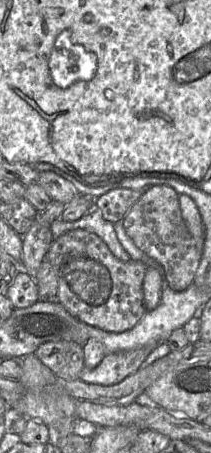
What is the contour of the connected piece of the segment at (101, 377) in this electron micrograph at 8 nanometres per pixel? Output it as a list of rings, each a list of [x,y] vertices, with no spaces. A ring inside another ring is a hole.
[[[152,344],[134,350],[107,354],[97,367],[93,369],[84,367],[79,380],[103,386],[118,384],[141,368],[145,359],[157,346]]]

